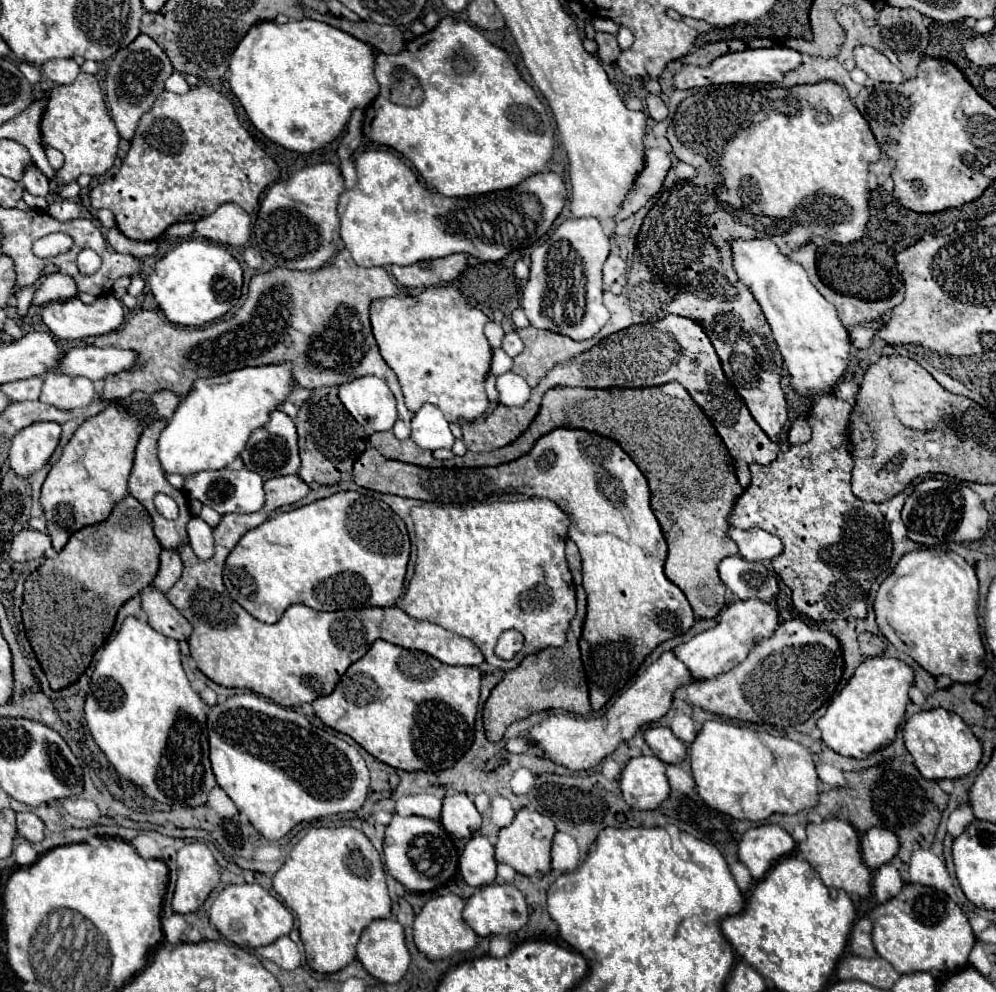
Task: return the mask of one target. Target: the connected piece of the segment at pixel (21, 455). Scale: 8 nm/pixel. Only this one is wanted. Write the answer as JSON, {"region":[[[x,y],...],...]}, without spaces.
{"region":[[[37,422],[35,426],[21,430],[13,438],[9,450],[9,464],[13,472],[21,478],[29,478],[41,470],[57,448],[59,436],[61,426],[57,422]]]}

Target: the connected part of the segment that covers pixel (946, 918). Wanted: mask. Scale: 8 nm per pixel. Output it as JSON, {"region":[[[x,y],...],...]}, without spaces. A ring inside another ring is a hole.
{"region":[[[909,882],[895,898],[875,908],[873,944],[877,954],[899,974],[929,970],[951,972],[967,966],[975,934],[963,910],[949,900],[949,896],[931,886]]]}

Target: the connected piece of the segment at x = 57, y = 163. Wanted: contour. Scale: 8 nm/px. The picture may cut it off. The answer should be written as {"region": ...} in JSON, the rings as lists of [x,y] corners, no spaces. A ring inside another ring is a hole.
{"region":[[[41,142],[41,146],[43,146],[43,150],[45,150],[45,156],[47,156],[47,160],[49,160],[49,164],[55,168],[55,170],[59,170],[61,166],[63,166],[63,154],[59,152],[59,150],[55,150],[55,148],[49,148],[49,146],[45,146],[43,142]]]}

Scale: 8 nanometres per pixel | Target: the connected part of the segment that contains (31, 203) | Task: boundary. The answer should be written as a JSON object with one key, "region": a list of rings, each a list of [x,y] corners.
{"region":[[[23,194],[23,200],[27,202],[27,206],[31,208],[31,210],[41,210],[41,212],[45,212],[47,208],[49,208],[49,202],[47,202],[47,198],[37,198],[37,196],[31,196],[31,194]]]}

